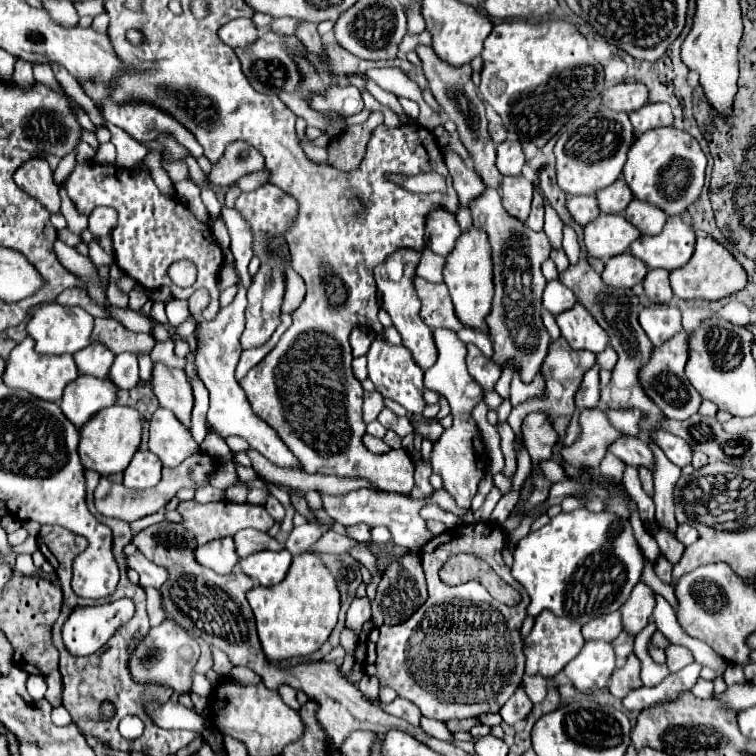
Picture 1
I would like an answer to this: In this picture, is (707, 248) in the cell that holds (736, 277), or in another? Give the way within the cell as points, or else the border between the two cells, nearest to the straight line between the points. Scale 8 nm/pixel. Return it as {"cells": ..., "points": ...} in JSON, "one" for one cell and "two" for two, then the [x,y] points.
{"cells":"one","points":[[731,281]]}

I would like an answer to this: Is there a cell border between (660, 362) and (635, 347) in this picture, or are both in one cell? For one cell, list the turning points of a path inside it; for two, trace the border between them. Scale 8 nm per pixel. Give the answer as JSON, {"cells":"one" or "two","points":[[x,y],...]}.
{"cells":"two","points":[[653,347],[650,360],[643,363],[643,366],[639,367],[638,370],[640,386],[642,386],[646,396],[652,401]]}

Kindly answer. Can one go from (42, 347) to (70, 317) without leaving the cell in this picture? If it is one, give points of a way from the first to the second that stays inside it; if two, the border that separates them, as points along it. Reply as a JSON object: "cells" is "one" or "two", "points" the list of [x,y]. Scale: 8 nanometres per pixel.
{"cells":"one","points":[[48,344]]}

